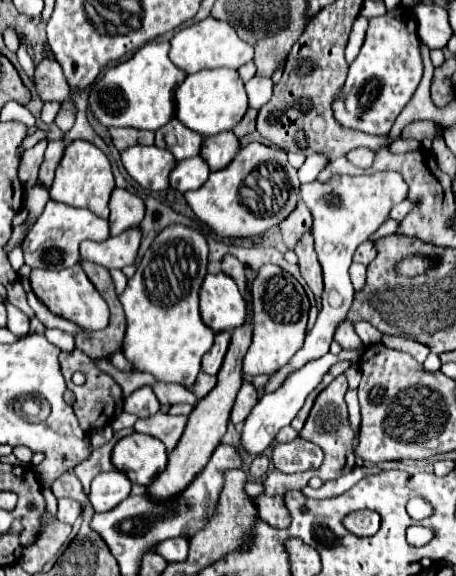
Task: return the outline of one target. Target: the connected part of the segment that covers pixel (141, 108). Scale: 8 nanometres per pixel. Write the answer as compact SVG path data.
M146 43L128 61L110 67L106 75L90 87L90 111L106 127L134 127L156 131L174 117L174 91L186 79L186 73L168 59L170 43Z

